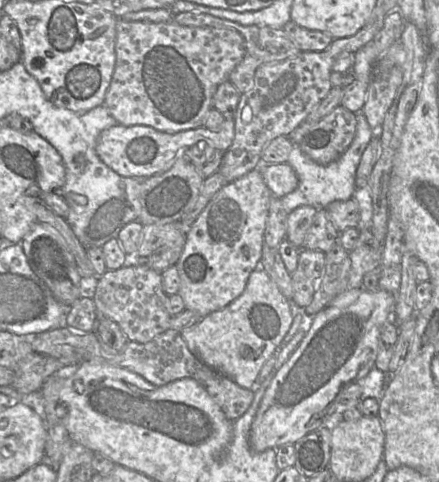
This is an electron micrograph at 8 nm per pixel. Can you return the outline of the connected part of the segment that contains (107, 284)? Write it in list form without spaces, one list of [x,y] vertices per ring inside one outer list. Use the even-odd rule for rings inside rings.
[[[128,263],[116,270],[107,270],[97,278],[93,296],[97,322],[109,318],[116,322],[129,341],[147,343],[170,328],[170,315],[165,309],[166,294],[159,272],[143,263]]]

